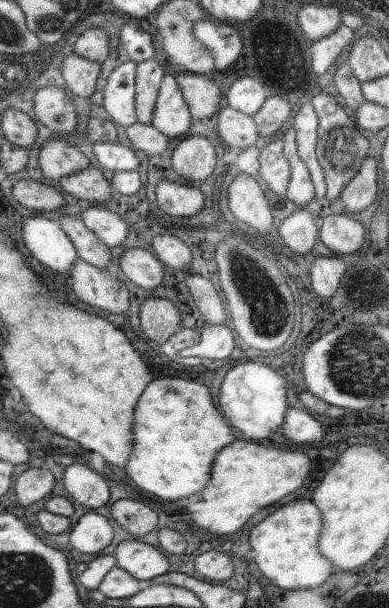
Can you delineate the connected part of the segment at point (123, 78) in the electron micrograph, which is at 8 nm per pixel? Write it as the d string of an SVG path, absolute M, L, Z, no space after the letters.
M127 60L112 68L101 92L102 106L114 123L126 127L136 122L134 109L136 62Z

